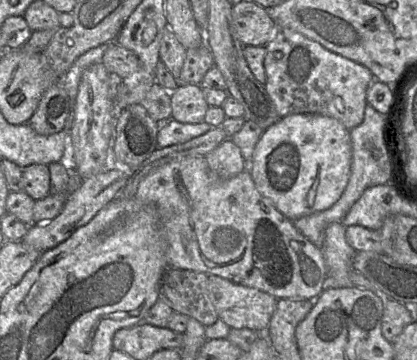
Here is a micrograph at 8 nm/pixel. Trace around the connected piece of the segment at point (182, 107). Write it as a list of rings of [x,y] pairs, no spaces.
[[[179,84],[171,94],[172,118],[181,123],[202,123],[209,108],[201,85]]]

